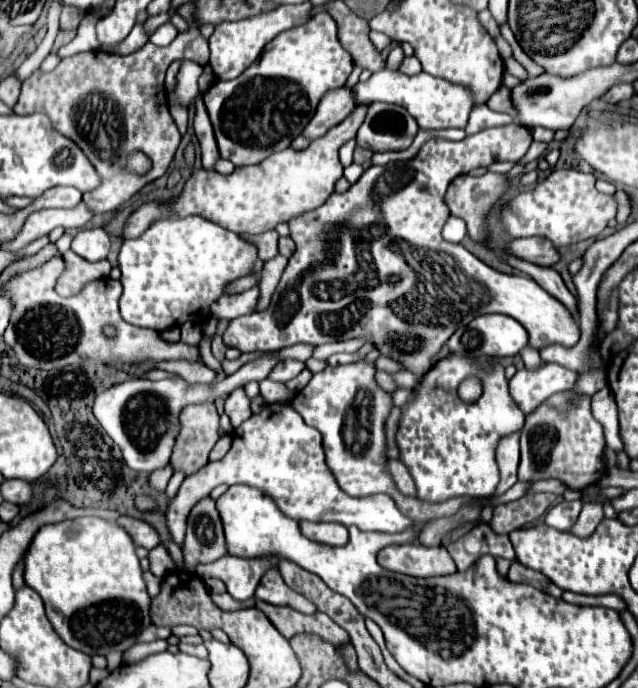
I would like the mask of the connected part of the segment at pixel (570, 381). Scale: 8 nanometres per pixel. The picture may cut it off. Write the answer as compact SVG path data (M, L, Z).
M544 364L538 370L520 370L510 380L510 394L524 414L530 414L548 396L570 390L576 382L576 372L560 364Z

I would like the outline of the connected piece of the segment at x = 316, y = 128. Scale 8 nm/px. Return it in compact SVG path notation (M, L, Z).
M352 88L328 90L320 100L314 118L304 128L302 134L306 134L312 140L324 136L332 126L340 124L346 116L350 116L354 106L356 106L356 100L352 100Z

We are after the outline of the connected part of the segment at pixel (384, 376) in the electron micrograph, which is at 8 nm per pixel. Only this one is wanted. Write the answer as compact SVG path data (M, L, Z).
M378 370L378 372L376 372L376 382L378 382L380 388L384 388L386 392L398 390L398 388L396 388L396 382L392 382L392 374L388 374L388 372L384 372L384 370Z

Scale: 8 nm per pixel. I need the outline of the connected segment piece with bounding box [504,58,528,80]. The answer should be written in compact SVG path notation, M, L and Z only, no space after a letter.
M514 58L506 60L506 62L504 62L504 68L506 68L506 72L510 72L512 76L516 76L518 80L528 80L528 72L526 72Z

